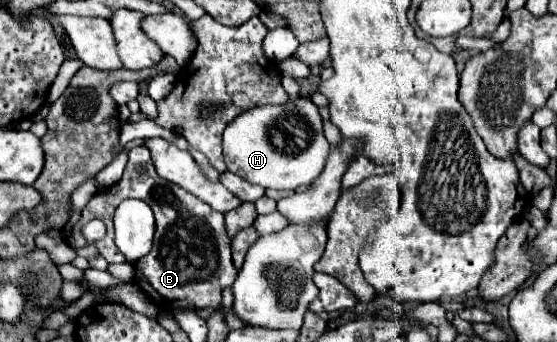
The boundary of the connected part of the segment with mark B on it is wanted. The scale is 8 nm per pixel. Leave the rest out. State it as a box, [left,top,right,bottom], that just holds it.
[72,147,238,309]

